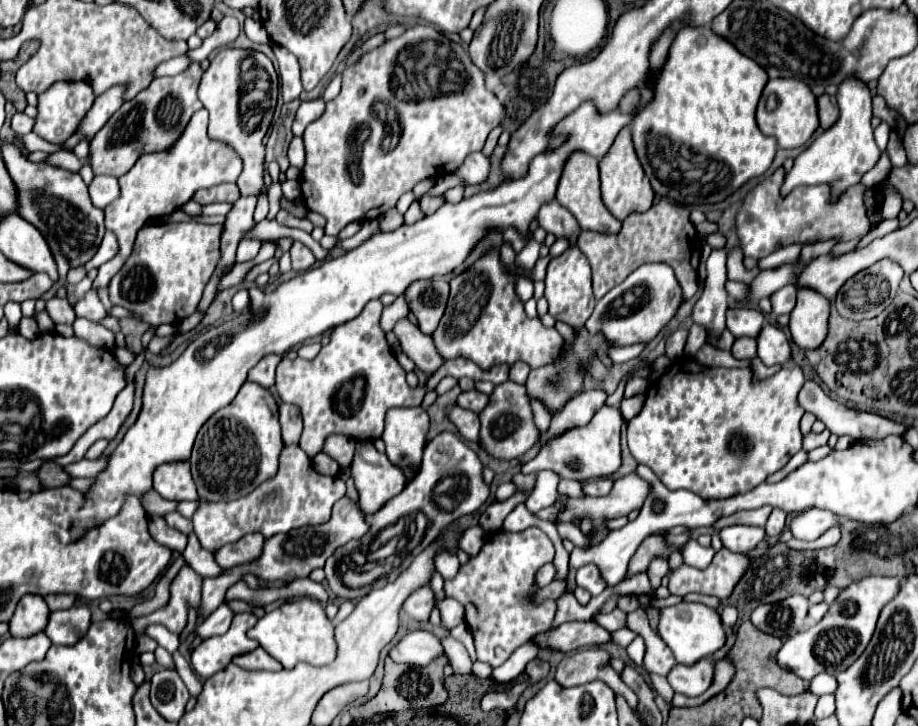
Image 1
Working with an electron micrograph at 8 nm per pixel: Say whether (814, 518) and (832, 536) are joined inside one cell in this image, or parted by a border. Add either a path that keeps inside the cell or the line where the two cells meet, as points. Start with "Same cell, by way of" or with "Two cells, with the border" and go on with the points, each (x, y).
Two cells, with the border (793, 539), (799, 539), (804, 541), (816, 540), (817, 538), (820, 538), (829, 528), (839, 525)

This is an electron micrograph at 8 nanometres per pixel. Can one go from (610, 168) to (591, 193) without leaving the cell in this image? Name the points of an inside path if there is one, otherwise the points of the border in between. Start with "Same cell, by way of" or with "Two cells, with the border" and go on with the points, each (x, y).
Two cells, with the border (599, 161), (603, 202), (609, 209), (609, 212), (615, 218), (622, 221)

